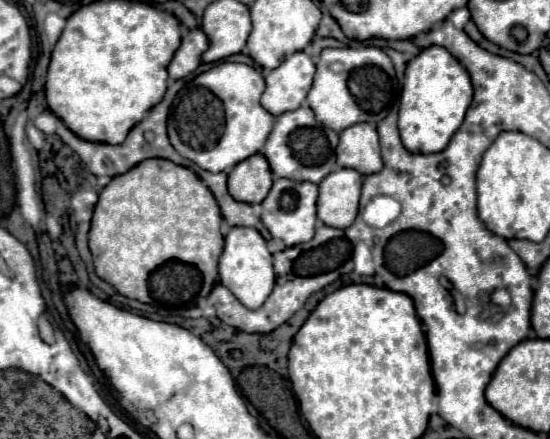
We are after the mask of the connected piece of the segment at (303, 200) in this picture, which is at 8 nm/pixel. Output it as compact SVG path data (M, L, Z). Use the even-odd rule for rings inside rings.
M274 179L274 185L268 197L262 201L262 223L274 239L280 239L286 247L306 243L314 237L316 225L316 199L318 185L314 183L296 183L290 179Z

